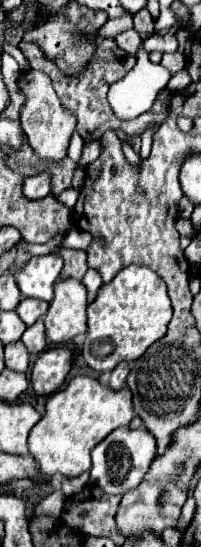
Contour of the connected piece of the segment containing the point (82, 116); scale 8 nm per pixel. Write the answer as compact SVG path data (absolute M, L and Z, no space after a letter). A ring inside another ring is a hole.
M93 35L93 43L95 43L95 53L93 53L93 61L87 63L87 69L79 75L65 75L61 73L57 67L53 67L53 63L45 57L45 53L41 51L41 47L33 41L21 41L19 43L19 49L21 53L27 57L29 61L29 67L31 69L41 69L45 71L51 81L53 81L53 87L55 92L60 98L63 106L67 111L73 113L77 117L77 133L85 139L85 141L100 140L103 134L108 130L125 130L128 137L133 135L141 136L144 130L155 125L159 127L167 118L171 109L171 100L173 97L169 95L169 99L161 101L157 99L152 108L139 116L137 119L130 121L122 121L118 119L107 100L107 91L109 91L109 85L115 83L117 79L121 79L123 75L127 75L127 71L133 67L135 63L135 57L121 51L113 39L101 39L101 35Z

